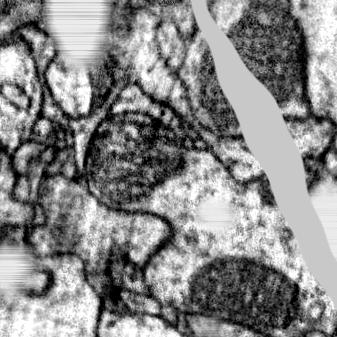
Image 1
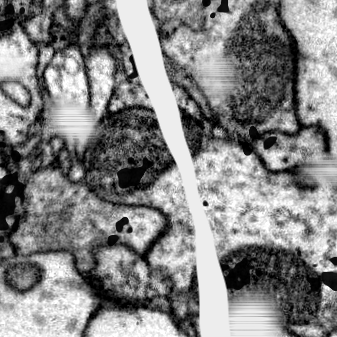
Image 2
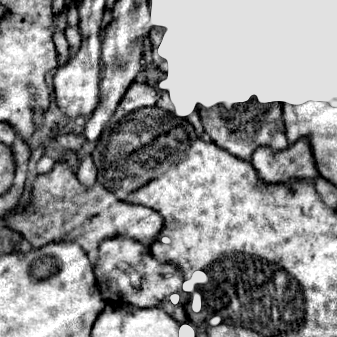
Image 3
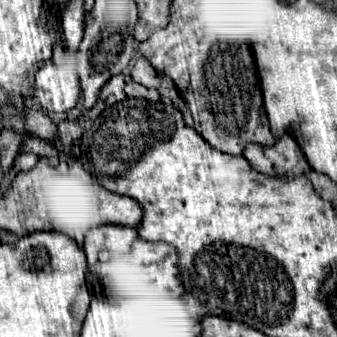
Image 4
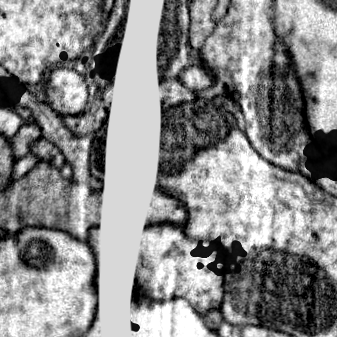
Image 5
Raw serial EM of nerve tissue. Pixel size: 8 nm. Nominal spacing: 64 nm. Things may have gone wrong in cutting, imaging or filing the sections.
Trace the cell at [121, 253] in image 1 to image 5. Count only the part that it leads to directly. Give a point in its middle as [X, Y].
[38, 198]

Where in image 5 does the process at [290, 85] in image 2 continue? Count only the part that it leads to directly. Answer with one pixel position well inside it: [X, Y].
[244, 53]

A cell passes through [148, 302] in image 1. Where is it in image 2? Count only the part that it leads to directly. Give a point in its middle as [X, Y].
[162, 304]

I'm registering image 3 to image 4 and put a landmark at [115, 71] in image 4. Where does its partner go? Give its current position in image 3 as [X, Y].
[131, 78]

